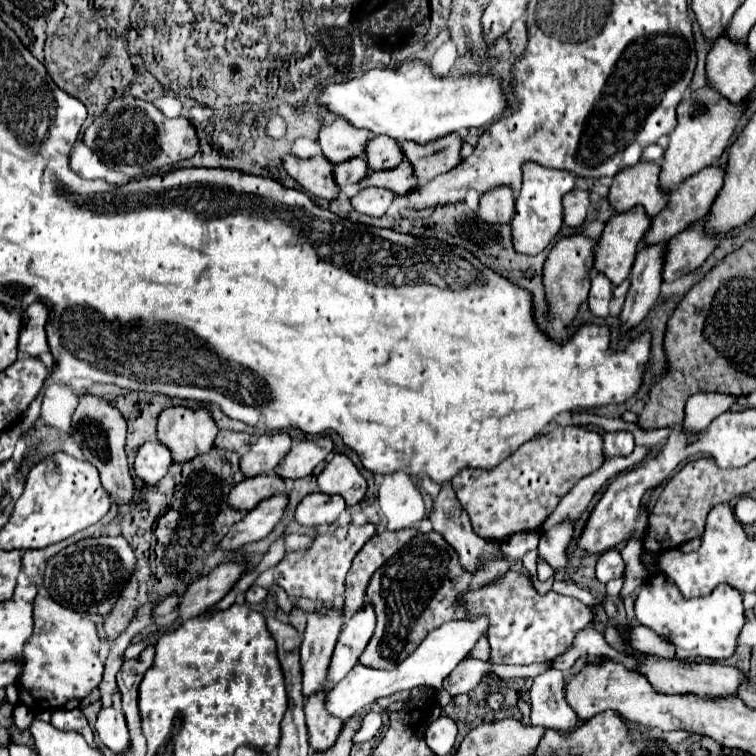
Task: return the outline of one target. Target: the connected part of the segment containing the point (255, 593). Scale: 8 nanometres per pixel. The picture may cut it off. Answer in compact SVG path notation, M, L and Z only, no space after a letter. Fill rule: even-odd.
M253 584L253 586L245 592L245 600L247 600L249 604L259 604L265 596L267 596L267 590L261 588L259 584Z

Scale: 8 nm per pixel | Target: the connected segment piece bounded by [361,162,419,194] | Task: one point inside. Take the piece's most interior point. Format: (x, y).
(399, 180)

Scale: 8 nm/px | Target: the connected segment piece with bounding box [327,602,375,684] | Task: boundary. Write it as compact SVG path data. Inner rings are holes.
M367 602L359 612L355 612L347 620L347 624L339 634L327 674L331 682L337 684L339 680L343 680L349 674L349 670L359 662L365 644L369 644L369 636L373 636L373 628L375 628L375 612L373 606Z

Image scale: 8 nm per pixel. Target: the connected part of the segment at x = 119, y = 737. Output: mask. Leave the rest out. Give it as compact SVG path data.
M101 706L95 730L101 742L115 754L125 752L129 748L129 732L127 732L125 716L121 710L113 706Z

